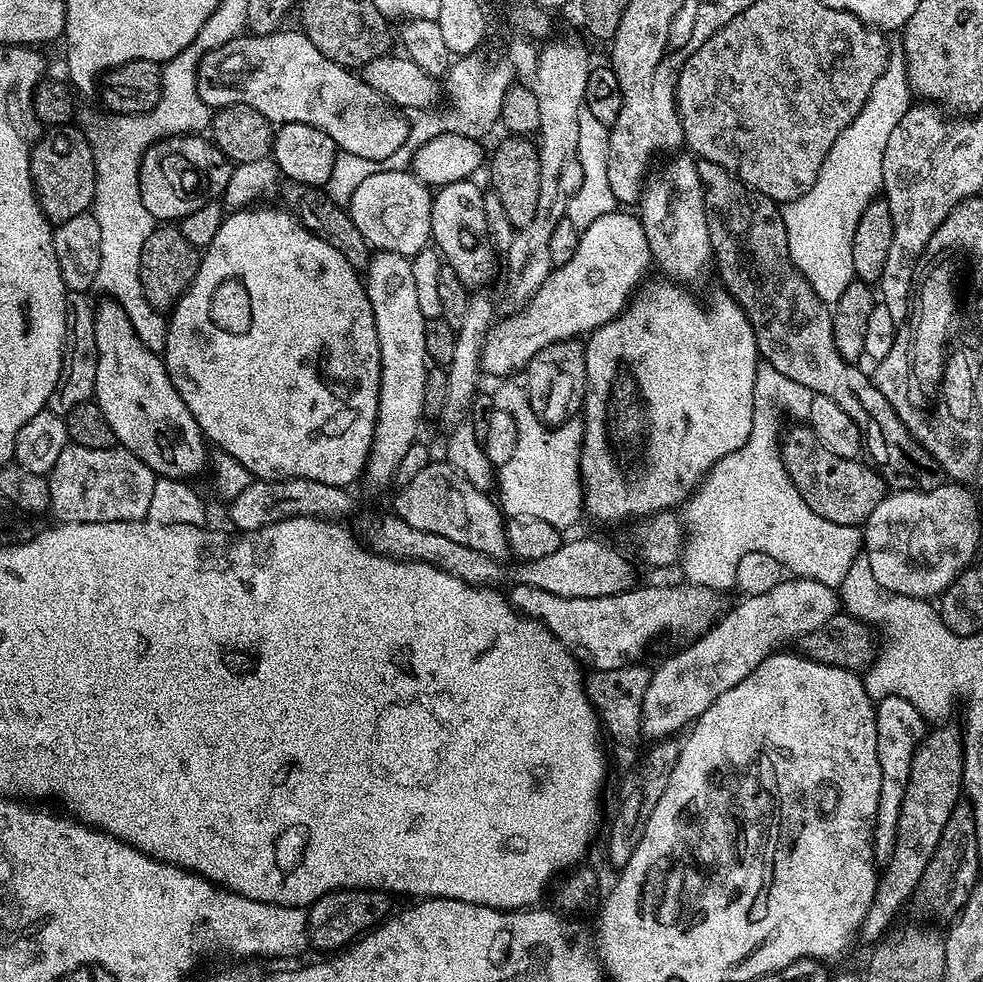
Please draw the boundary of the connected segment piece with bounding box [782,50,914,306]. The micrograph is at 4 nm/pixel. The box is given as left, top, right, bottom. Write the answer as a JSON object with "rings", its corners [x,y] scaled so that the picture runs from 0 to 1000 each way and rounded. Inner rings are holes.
{"rings":[[[904,52],[903,65],[899,68],[899,74],[889,84],[871,119],[852,136],[848,149],[844,149],[844,157],[840,157],[838,168],[832,173],[832,181],[824,189],[824,193],[817,196],[811,204],[803,204],[797,209],[802,261],[806,264],[807,271],[818,280],[828,299],[832,299],[832,303],[843,312],[849,310],[852,303],[857,303],[861,291],[865,291],[869,283],[869,259],[867,258],[869,234],[881,210],[892,203],[896,195],[897,157],[901,157],[901,144],[929,102],[930,95],[924,87],[924,72],[920,66],[919,52]]]}

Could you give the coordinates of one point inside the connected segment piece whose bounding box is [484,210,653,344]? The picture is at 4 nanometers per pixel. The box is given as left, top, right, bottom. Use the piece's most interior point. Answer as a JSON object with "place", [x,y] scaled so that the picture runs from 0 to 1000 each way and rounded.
{"place":[624,261]}

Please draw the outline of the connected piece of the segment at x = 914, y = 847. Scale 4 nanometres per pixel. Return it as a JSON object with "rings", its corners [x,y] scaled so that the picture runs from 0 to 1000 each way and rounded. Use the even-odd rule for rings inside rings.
{"rings":[[[952,739],[952,741],[943,746],[940,753],[936,755],[935,760],[930,764],[930,768],[928,769],[928,775],[926,776],[926,792],[922,796],[922,809],[918,809],[918,823],[916,828],[914,829],[914,845],[911,846],[911,856],[909,857],[909,866],[904,870],[901,879],[897,884],[897,891],[894,893],[891,909],[889,910],[889,914],[885,920],[883,920],[883,929],[879,932],[879,937],[875,940],[873,946],[874,956],[879,957],[887,957],[886,959],[891,959],[896,956],[904,948],[903,943],[906,941],[907,936],[911,933],[911,928],[915,927],[916,924],[919,923],[920,920],[923,919],[927,912],[930,912],[930,909],[935,905],[936,896],[940,892],[940,887],[942,886],[942,882],[948,876],[949,870],[952,868],[952,863],[954,862],[954,857],[958,853],[958,845],[962,845],[962,837],[966,837],[966,829],[973,823],[973,820],[978,818],[979,815],[979,799],[981,796],[981,755],[979,753],[979,745],[976,740],[973,741],[956,741],[960,739]]]}

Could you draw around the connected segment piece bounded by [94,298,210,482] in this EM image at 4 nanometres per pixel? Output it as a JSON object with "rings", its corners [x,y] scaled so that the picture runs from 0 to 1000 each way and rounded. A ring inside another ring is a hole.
{"rings":[[[106,303],[103,310],[97,311],[96,317],[96,348],[100,360],[96,409],[104,418],[104,422],[108,422],[108,430],[112,430],[112,438],[118,443],[121,455],[144,466],[144,470],[149,470],[149,475],[153,475],[160,486],[168,489],[194,490],[194,485],[201,484],[207,477],[209,480],[214,460],[201,430],[193,422],[189,409],[185,409],[181,397],[177,397],[177,389],[173,389],[173,381],[166,366],[160,359],[158,363],[138,343],[139,331],[118,305]]]}

